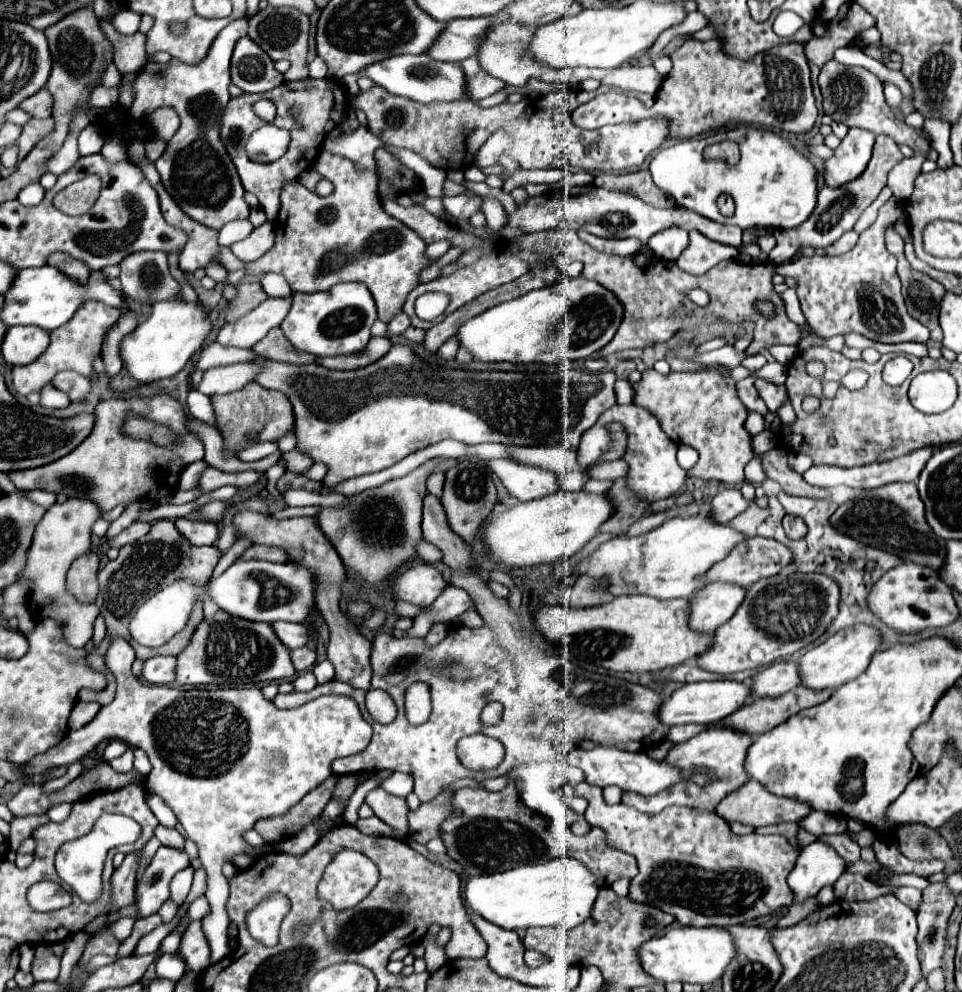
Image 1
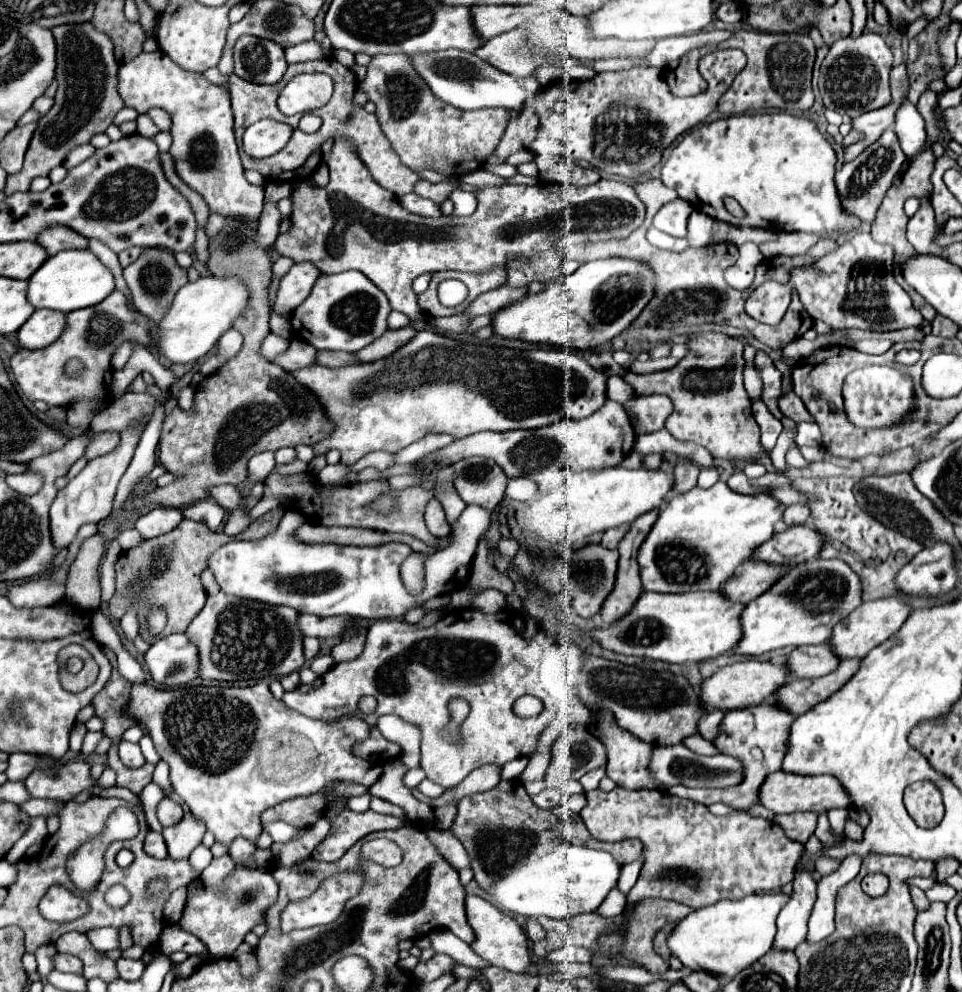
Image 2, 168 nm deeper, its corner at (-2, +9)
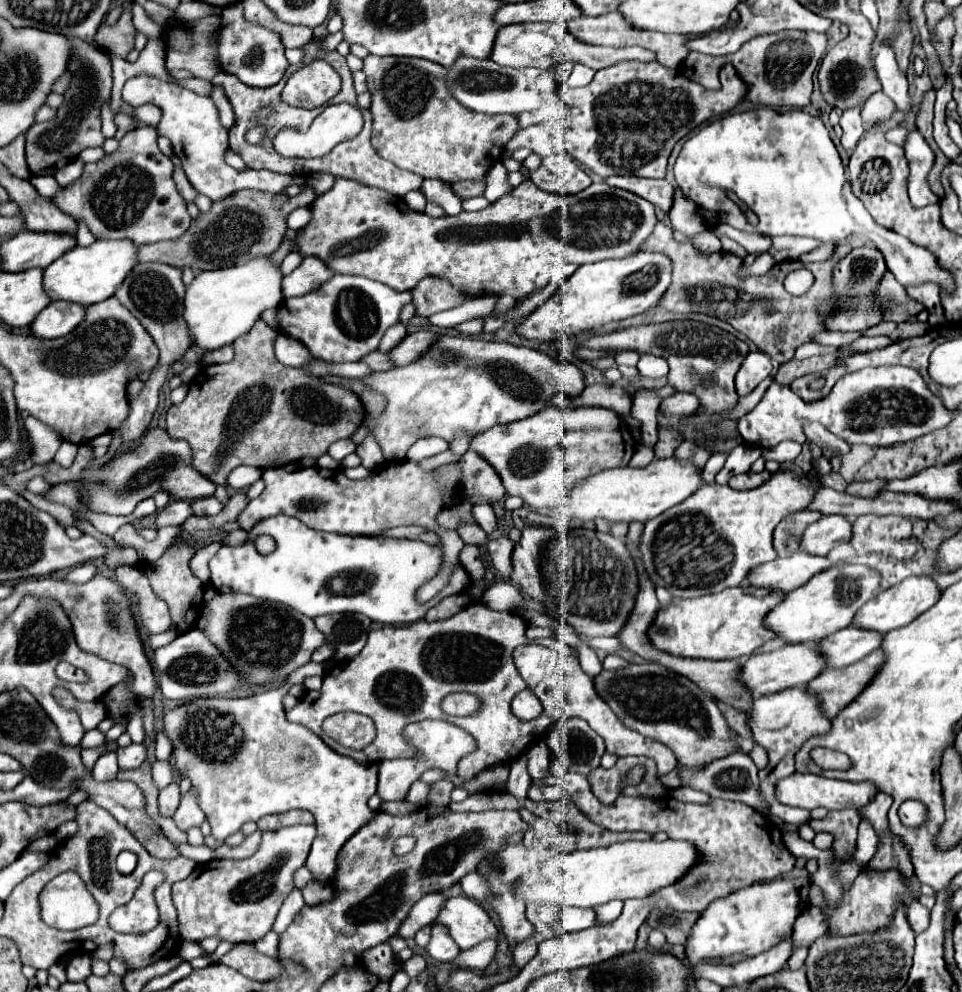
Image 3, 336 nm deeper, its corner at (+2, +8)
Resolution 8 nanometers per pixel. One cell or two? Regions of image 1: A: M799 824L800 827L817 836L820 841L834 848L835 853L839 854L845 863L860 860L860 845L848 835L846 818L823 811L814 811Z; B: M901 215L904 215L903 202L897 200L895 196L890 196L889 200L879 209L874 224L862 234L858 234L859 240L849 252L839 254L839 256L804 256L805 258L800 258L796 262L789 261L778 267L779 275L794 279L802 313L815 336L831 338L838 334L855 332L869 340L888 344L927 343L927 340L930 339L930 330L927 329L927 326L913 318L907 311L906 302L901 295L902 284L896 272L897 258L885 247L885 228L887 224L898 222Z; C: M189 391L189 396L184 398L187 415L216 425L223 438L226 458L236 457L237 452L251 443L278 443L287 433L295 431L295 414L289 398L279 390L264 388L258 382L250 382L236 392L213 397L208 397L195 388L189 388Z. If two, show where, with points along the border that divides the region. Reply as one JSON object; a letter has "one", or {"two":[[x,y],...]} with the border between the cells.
{"A":{"two":[[846,832],[838,834],[823,833],[818,837]]},"B":"one","C":{"two":[[210,397],[213,411],[216,424]]}}

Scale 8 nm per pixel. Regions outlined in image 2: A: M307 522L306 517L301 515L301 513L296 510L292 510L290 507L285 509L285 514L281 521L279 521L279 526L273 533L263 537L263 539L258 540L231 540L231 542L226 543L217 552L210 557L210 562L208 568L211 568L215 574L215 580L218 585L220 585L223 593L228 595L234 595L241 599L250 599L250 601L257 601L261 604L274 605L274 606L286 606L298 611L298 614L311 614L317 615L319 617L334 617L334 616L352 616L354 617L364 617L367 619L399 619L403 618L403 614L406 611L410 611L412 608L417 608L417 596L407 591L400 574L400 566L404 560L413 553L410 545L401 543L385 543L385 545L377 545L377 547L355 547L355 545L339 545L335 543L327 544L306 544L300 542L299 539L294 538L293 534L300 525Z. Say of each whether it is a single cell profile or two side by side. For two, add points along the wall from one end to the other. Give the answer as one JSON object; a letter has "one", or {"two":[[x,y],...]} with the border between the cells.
{"A":"one"}

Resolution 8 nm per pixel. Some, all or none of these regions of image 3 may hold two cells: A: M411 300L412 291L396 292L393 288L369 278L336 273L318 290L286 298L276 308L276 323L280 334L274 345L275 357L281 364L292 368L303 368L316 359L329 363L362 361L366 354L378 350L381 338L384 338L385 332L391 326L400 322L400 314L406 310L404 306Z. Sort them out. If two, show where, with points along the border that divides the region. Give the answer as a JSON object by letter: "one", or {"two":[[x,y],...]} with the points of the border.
{"A":{"two":[[280,333],[282,332],[298,340],[315,359]]}}

